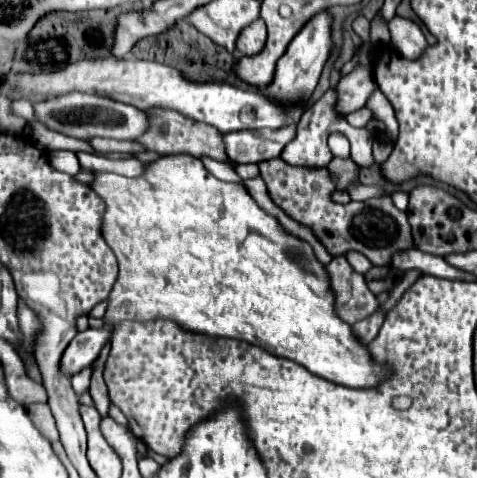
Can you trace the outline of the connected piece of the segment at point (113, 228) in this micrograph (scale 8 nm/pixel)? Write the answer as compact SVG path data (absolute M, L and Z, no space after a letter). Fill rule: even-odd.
M166 155L154 163L150 163L146 167L146 173L138 179L128 179L128 177L120 177L120 175L112 175L112 173L96 173L96 181L92 183L92 189L106 201L106 215L104 215L104 239L108 241L108 245L112 247L118 265L120 265L120 273L118 279L112 287L110 293L110 303L108 303L108 311L104 315L104 321L152 321L152 319L170 319L176 325L180 325L184 331L190 333L200 333L200 335L208 335L208 337L228 337L228 339L238 339L238 341L246 341L250 345L262 347L270 353L274 353L276 357L286 357L292 359L300 365L304 365L310 373L328 379L332 383L344 385L344 387L352 387L352 389L376 389L380 387L384 381L388 381L388 377L392 375L392 369L386 367L384 363L378 363L368 347L356 337L356 333L352 331L352 325L348 325L346 321L342 321L336 313L336 297L332 293L332 283L326 271L326 265L320 263L314 255L312 245L300 241L296 235L288 233L280 221L276 221L276 217L264 213L264 209L260 209L260 205L256 205L256 201L252 201L250 193L240 187L238 183L224 183L216 177L212 177L206 167L202 165L200 159L192 157L192 155Z

